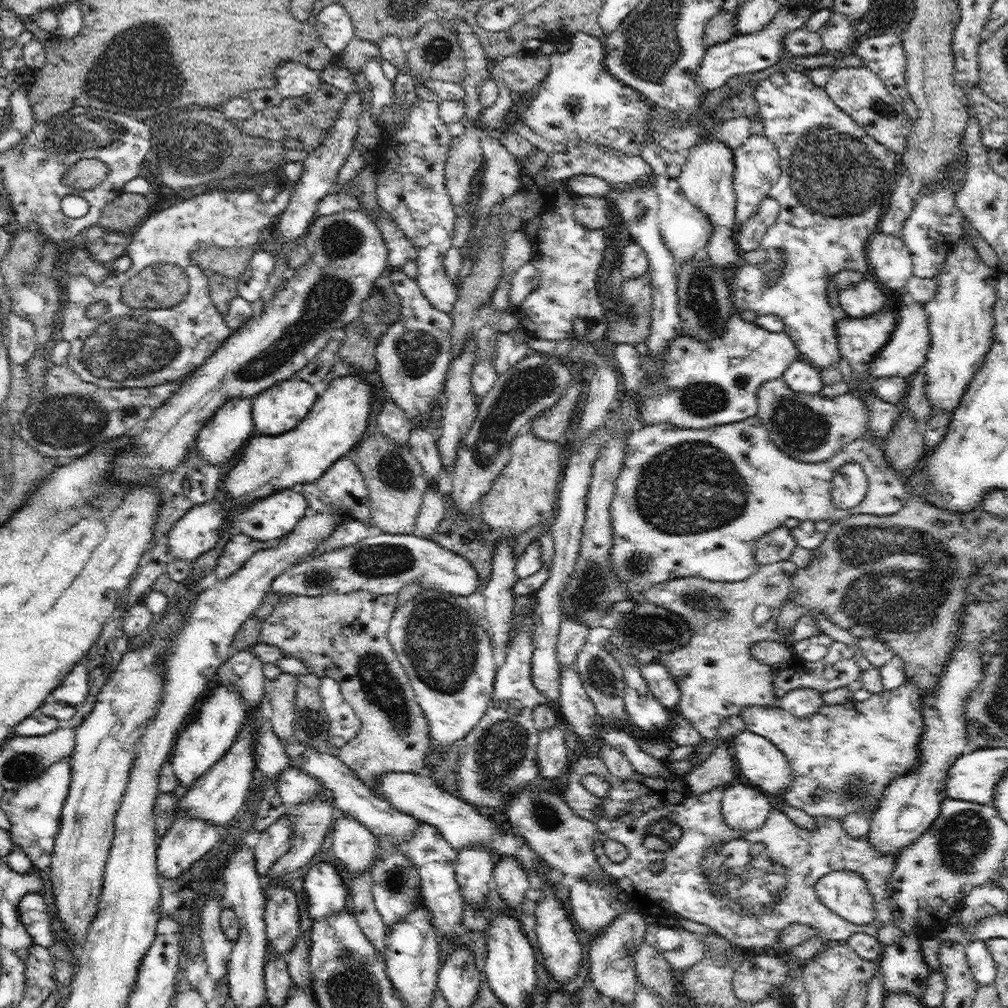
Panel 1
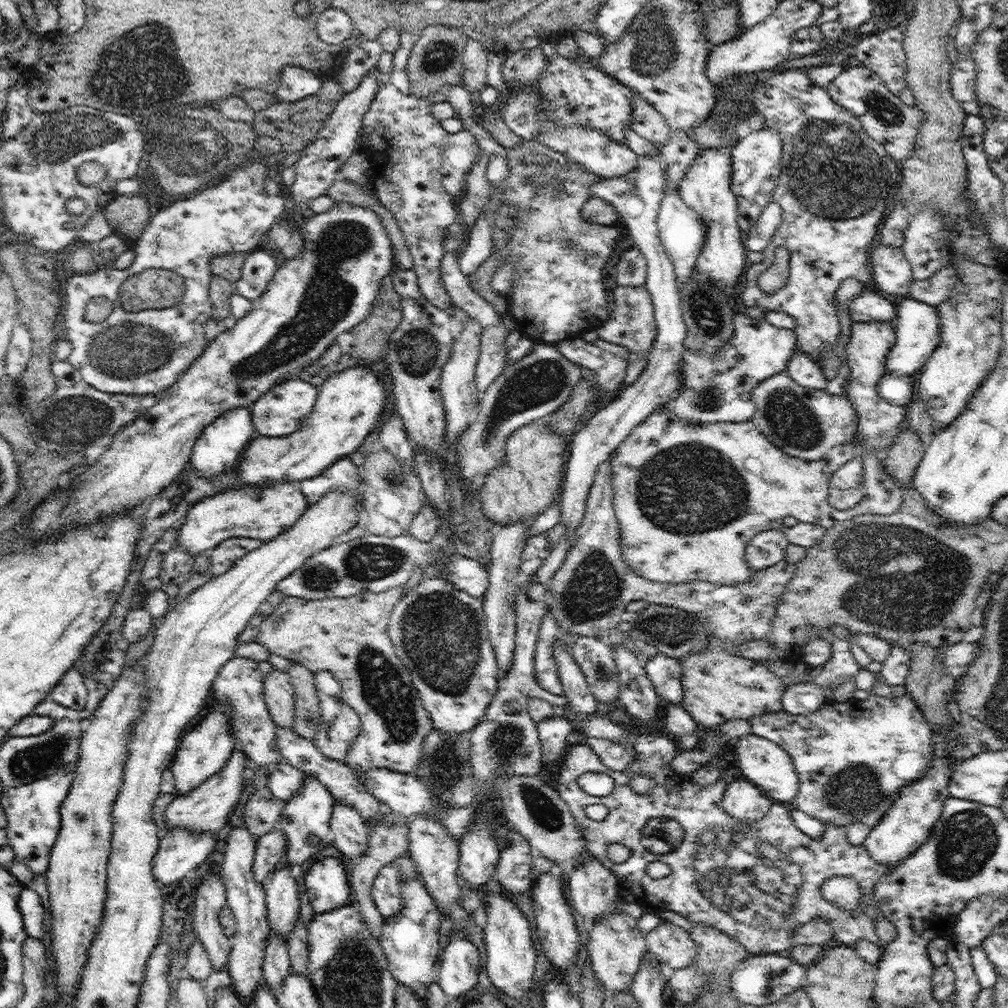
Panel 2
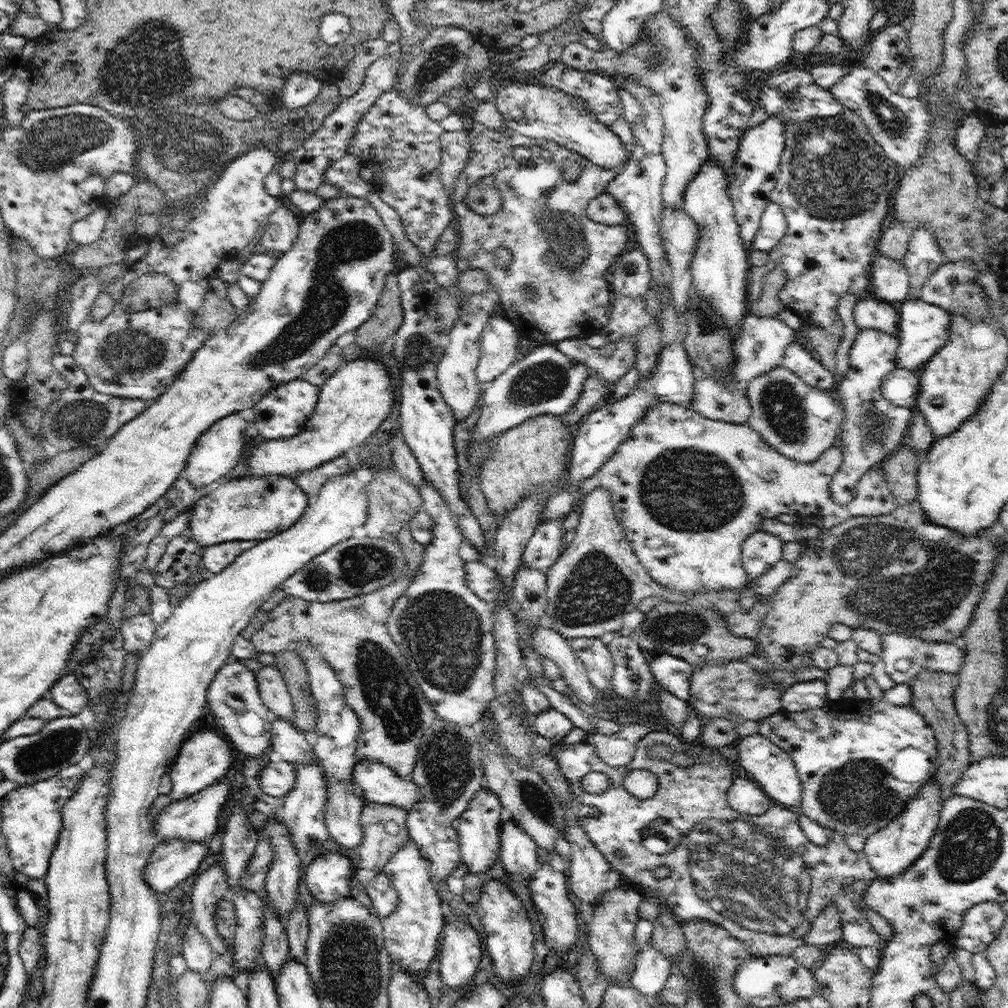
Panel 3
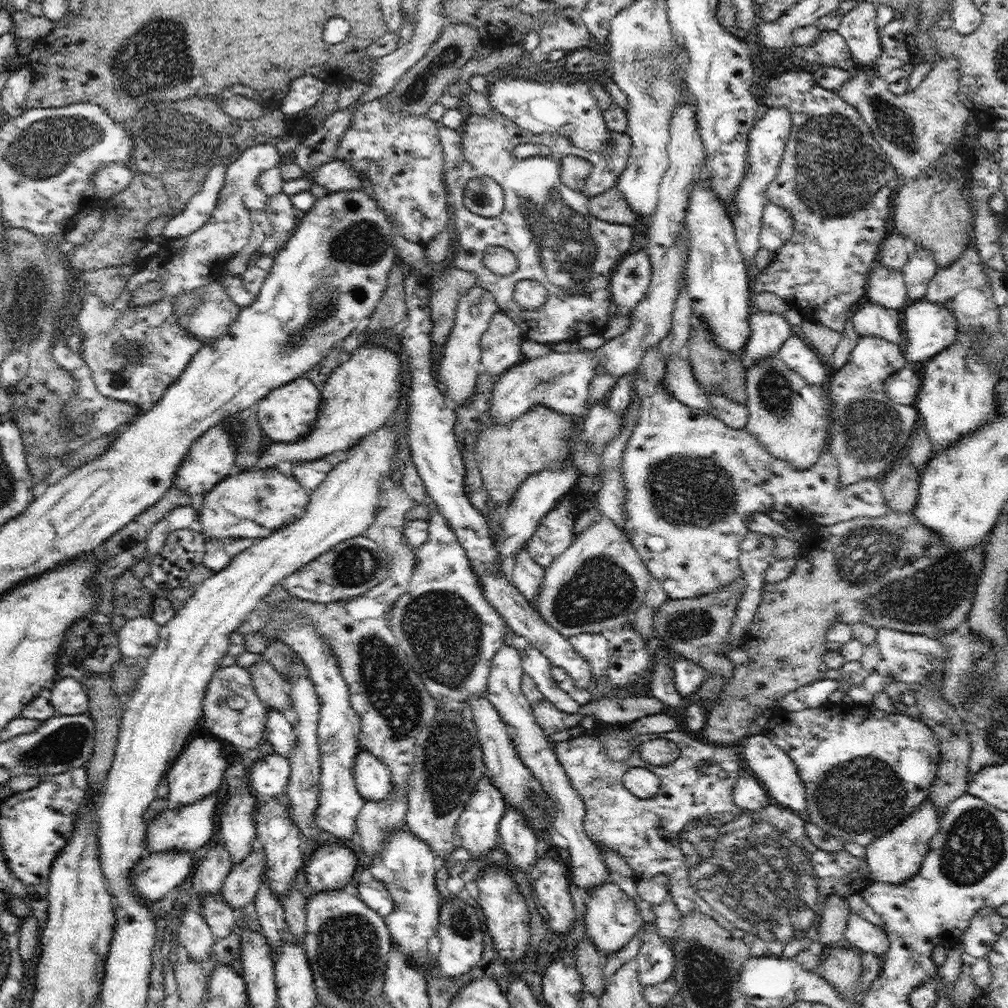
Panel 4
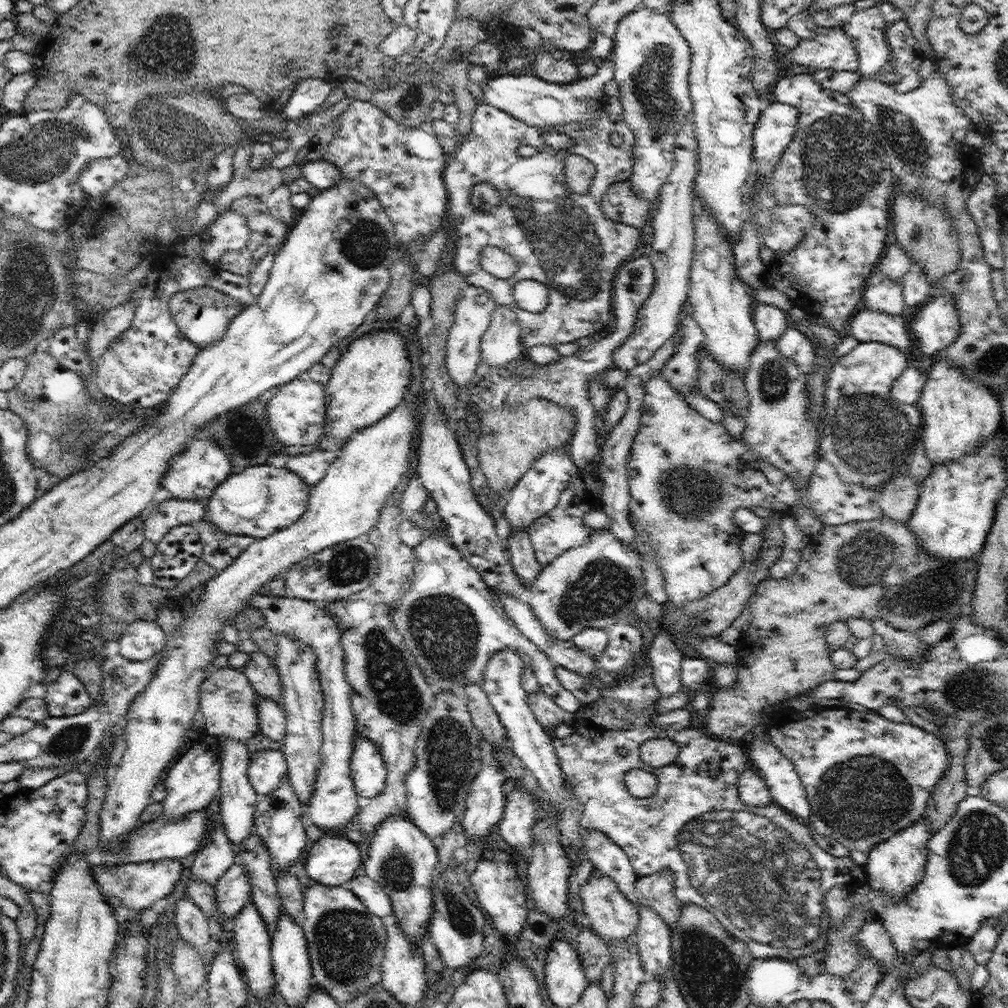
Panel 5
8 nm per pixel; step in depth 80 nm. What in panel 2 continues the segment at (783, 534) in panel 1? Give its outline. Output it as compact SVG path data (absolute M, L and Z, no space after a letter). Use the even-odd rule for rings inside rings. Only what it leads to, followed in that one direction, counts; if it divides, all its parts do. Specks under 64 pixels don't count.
M780 529L765 530L748 542L745 559L753 573L766 570L785 559L788 547L789 542Z

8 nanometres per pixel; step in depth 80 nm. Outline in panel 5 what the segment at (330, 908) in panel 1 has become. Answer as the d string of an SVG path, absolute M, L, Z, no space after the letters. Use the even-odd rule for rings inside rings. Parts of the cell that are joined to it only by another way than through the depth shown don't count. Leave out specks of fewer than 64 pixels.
M327 834L312 844L305 870L316 883L339 886L352 880L354 871L363 864L358 846L344 835Z

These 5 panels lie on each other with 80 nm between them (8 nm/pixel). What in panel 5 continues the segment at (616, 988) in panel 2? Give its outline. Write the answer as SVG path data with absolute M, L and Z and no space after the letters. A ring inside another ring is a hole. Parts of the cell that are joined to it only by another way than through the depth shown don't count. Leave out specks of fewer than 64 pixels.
M596 869L590 871L585 883L579 886L579 895L582 899L582 908L592 927L606 943L621 941L625 938L636 938L637 924L639 923L638 909L628 897L618 888L616 881Z

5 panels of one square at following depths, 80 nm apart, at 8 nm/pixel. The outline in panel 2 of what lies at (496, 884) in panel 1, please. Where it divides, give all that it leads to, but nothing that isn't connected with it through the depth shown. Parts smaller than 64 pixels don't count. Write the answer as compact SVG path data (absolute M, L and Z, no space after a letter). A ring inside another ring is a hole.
M510 830L507 836L508 845L499 852L499 863L494 877L513 894L531 890L536 876L532 870L530 846L519 832Z

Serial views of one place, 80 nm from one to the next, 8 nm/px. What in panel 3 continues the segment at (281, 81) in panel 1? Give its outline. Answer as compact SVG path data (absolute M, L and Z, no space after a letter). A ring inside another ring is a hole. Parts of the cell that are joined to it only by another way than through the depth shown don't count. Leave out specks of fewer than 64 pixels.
M294 72L285 80L279 104L290 110L308 106L320 94L323 83L324 81L312 73Z

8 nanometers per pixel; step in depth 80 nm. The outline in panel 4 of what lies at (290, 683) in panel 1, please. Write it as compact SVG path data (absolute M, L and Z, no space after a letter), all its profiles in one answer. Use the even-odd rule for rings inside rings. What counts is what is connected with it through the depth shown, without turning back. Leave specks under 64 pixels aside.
M266 659L256 661L250 668L254 690L264 707L278 712L292 710L292 700L285 680Z

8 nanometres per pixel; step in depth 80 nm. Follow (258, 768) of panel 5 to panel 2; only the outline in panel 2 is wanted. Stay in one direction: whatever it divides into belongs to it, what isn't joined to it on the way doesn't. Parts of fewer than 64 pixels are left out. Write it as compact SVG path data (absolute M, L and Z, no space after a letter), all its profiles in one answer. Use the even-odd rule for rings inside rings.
M280 761L278 766L270 770L268 776L270 776L268 778L270 792L284 802L296 796L296 793L304 785L304 780L306 780L306 774L285 761Z

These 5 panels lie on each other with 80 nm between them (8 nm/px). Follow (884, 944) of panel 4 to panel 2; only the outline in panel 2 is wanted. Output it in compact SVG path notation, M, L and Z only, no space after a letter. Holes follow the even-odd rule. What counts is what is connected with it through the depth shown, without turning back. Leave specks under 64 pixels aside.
M648 734L636 736L634 746L635 756L637 759L634 760L629 770L624 772L613 771L606 767L606 765L601 762L601 759L598 758L598 755L594 753L594 750L592 750L590 746L587 746L585 741L581 741L576 745L570 746L568 752L566 752L566 756L563 758L564 762L562 762L560 770L557 771L558 786L556 786L556 791L558 791L558 794L562 797L562 800L566 801L566 804L569 806L569 811L577 820L577 824L583 828L583 833L586 835L586 850L588 854L590 856L594 856L594 858L600 859L601 863L604 863L607 868L618 877L620 888L628 889L635 896L636 907L650 906L655 909L657 913L661 910L672 910L672 912L676 912L680 914L680 916L684 916L684 918L686 918L688 922L692 922L692 924L717 928L723 933L728 934L730 938L742 943L746 947L746 950L749 950L751 954L755 955L765 955L768 953L777 954L778 952L782 952L782 950L788 950L788 948L791 949L794 945L793 932L795 932L797 928L803 924L814 923L816 921L821 921L822 919L826 919L833 926L835 932L833 938L844 943L845 945L852 946L855 942L866 939L870 942L874 942L883 946L882 941L878 938L878 935L876 935L876 932L874 931L874 921L880 920L883 916L881 908L879 908L877 903L874 902L873 888L874 885L876 885L876 882L878 882L878 880L880 880L880 878L884 875L887 875L892 868L886 864L878 864L877 862L874 862L874 859L870 857L870 854L868 851L866 851L864 844L861 846L852 846L852 844L850 844L848 841L845 827L836 826L831 822L824 822L825 831L821 836L821 841L817 842L816 840L812 840L806 836L802 830L798 829L794 825L794 820L792 819L792 815L790 815L790 810L785 808L780 802L773 803L768 811L766 819L762 819L756 823L744 824L743 822L736 820L733 816L730 816L730 814L724 810L723 796L726 792L726 788L728 787L728 779L720 778L718 782L714 782L714 785L710 784L710 786L698 786L698 784L694 784L694 782L692 782L690 775L675 773L672 770L670 763L672 762L672 759L680 753L678 750L679 745L674 744L674 742L672 742L670 738L666 738L666 736L650 736ZM586 772L602 772L602 774L608 774L608 776L614 780L614 789L612 792L610 792L608 796L603 796L600 798L599 796L592 796L591 794L586 794L586 792L582 791L582 788L580 788L578 785L577 780ZM636 776L650 776L650 778L652 778L652 780L655 782L655 786L652 788L652 791L650 791L648 794L638 794L637 792L634 792L634 790L632 790L632 780L634 780ZM590 804L604 804L604 806L608 808L608 814L604 820L592 820L585 815L584 809L587 806L590 806ZM610 843L622 844L626 848L630 849L630 858L623 863L614 863L607 856L607 849ZM656 860L665 862L671 868L671 873L663 879L652 879L646 873L646 866L648 866L650 862L654 862ZM831 876L850 876L855 877L855 879L858 880L859 886L862 890L861 904L863 905L863 913L860 914L860 916L850 916L850 914L844 913L842 909L836 908L836 906L832 905L830 901L827 901L823 897L823 894L820 892L821 886L823 885L823 882Z

